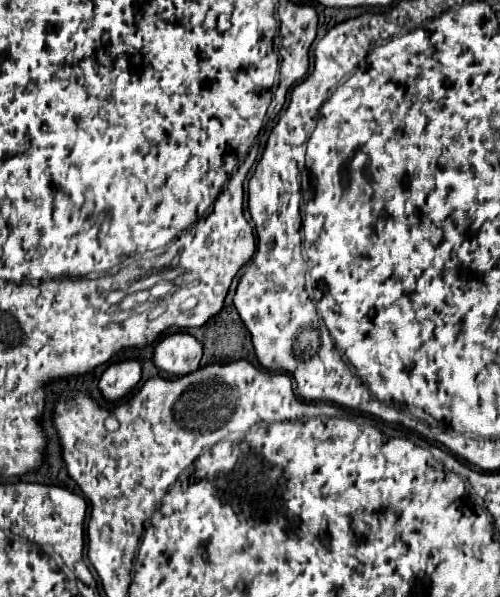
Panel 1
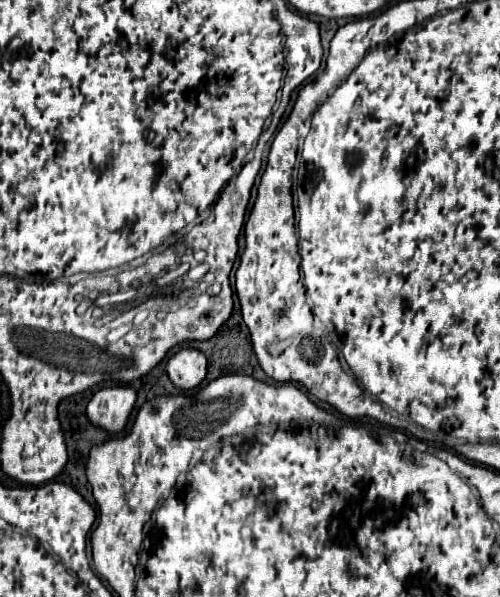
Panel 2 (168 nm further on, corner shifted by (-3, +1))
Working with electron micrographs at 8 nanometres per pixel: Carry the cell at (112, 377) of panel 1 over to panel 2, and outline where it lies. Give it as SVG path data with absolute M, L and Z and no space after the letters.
M131 387L101 389L87 405L87 419L91 425L107 431L109 435L119 435L127 427L135 399L137 395Z

